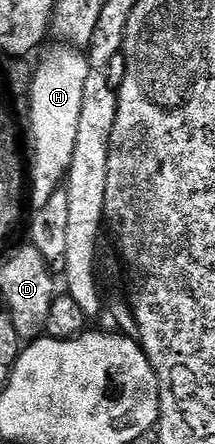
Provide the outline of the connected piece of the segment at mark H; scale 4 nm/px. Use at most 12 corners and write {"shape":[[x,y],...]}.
{"shape":[[56,46],[31,77],[32,208],[64,186],[86,54]]}

